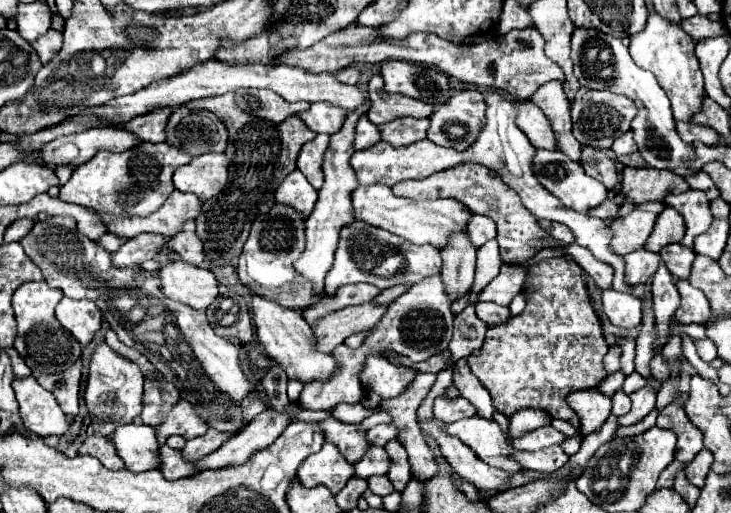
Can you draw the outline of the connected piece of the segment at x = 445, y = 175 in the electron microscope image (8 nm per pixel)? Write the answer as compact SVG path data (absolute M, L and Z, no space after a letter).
M460 165L448 171L440 171L436 175L422 181L402 181L392 187L392 193L396 197L408 197L408 199L440 199L440 197L452 197L460 203L464 203L472 213L490 217L498 227L498 245L500 245L500 259L508 265L522 265L528 259L532 259L544 245L538 243L538 239L550 239L550 235L538 225L536 217L522 205L520 197L510 189L504 187L504 181L494 173L488 171L488 167L480 165Z

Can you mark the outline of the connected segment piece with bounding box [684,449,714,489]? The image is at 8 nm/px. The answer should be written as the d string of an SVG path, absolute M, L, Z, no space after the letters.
M702 449L698 455L696 455L696 459L694 459L694 463L690 463L690 465L686 465L684 467L684 473L686 473L686 477L688 477L688 481L692 483L692 485L696 485L696 487L704 487L704 481L706 481L706 475L708 475L708 471L710 471L710 465L712 465L712 453L708 451L708 449Z

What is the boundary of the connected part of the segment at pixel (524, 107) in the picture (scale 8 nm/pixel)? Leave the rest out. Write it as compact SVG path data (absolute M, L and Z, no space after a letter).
M520 101L516 105L516 125L526 133L530 143L540 149L554 149L554 133L546 115L530 101Z

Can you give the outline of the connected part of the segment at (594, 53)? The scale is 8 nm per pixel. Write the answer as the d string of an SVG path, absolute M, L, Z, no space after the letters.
M574 29L572 35L572 61L574 61L574 75L578 81L588 87L588 89L608 89L618 95L626 95L628 99L634 101L638 107L636 117L632 119L632 133L634 141L638 145L638 151L642 153L644 161L654 167L654 169L670 169L676 173L684 171L686 175L694 175L694 171L682 167L684 161L692 159L692 147L686 145L680 135L676 133L670 101L664 95L662 87L658 85L656 77L650 71L640 69L624 43L612 35L604 35L600 31L584 31L584 29Z

